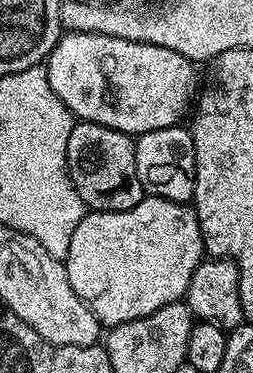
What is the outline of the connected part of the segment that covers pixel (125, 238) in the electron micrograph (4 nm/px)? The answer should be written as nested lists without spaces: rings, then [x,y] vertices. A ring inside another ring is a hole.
[[[146,195],[135,206],[131,206],[131,210],[119,210],[118,212],[86,211],[79,226],[75,226],[75,234],[71,234],[71,246],[65,251],[63,263],[67,270],[67,278],[71,282],[71,290],[75,290],[75,294],[79,294],[79,298],[83,298],[83,302],[93,311],[95,318],[102,326],[112,326],[131,322],[135,318],[143,318],[147,314],[155,314],[155,310],[159,310],[163,306],[178,303],[184,297],[187,286],[191,282],[191,274],[195,274],[195,270],[205,255],[205,239],[199,226],[197,209],[193,207],[192,203],[180,204],[179,202],[171,202],[167,198]]]

